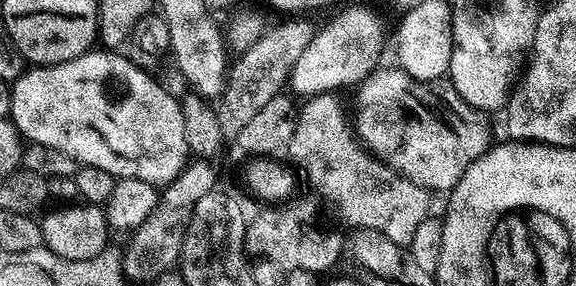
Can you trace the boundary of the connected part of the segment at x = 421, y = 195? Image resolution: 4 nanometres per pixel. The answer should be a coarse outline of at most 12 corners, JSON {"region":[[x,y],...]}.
{"region":[[334,92],[285,153],[360,230],[409,248],[431,191],[358,143]]}

